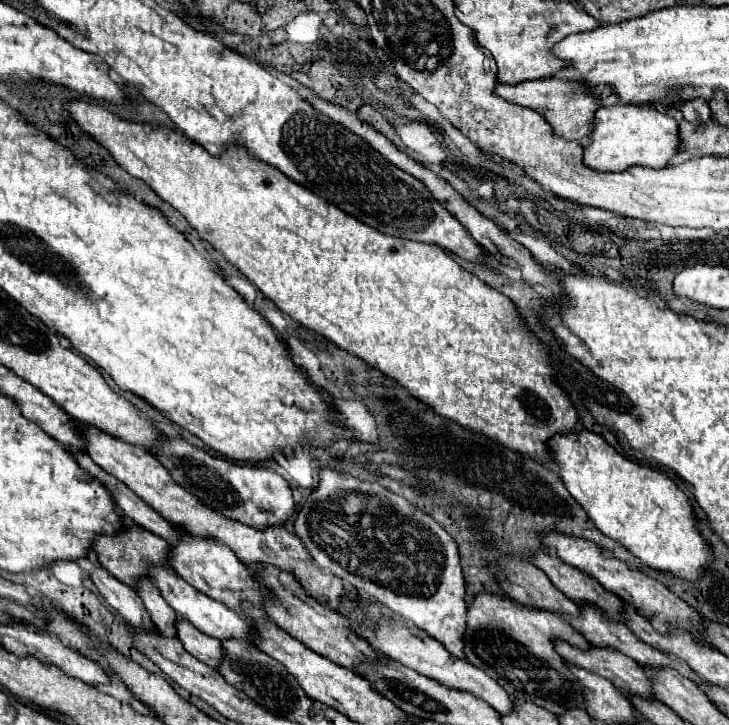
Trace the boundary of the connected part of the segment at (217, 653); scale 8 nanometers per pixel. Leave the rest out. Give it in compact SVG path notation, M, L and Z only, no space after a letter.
M179 619L175 623L175 629L177 629L177 637L183 643L183 647L187 649L187 653L191 653L199 661L203 661L205 665L209 665L209 667L215 669L219 657L223 655L221 643L217 639L201 633L197 627L193 627L185 619Z

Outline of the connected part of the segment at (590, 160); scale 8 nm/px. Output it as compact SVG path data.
M617 103L611 107L599 107L595 115L593 141L585 149L583 161L597 171L623 171L633 165L663 169L681 151L677 121L667 113L657 111L653 105Z

